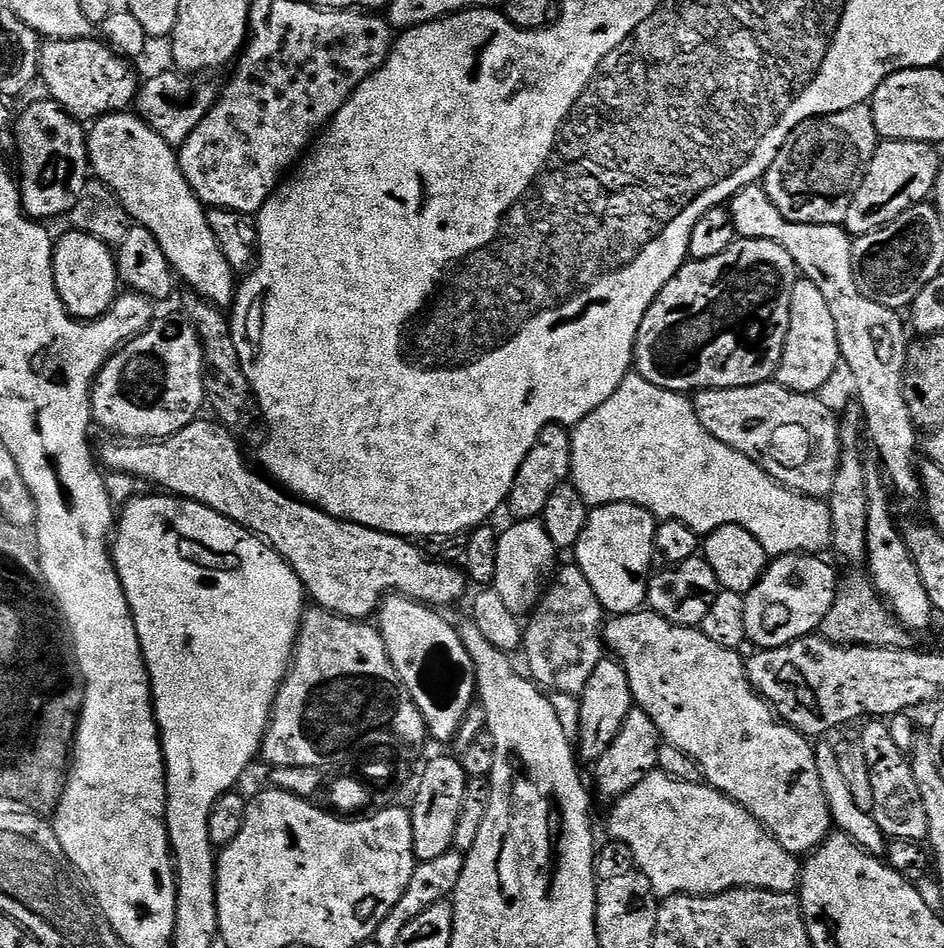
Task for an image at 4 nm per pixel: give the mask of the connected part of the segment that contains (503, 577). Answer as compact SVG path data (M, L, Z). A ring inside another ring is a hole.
M539 519L516 520L505 532L499 533L496 542L494 587L496 593L502 598L502 602L506 602L508 610L517 614L531 613L542 595L540 579L544 575L547 577L553 571L552 559L556 555L558 555L558 549L552 544L550 534L544 529Z

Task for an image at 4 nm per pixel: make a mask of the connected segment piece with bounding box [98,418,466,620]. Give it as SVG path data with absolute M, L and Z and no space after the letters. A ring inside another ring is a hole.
M197 418L192 421L191 424L187 424L182 430L178 430L172 436L164 436L160 440L133 440L127 436L118 436L115 434L109 435L108 440L104 440L98 444L98 460L105 469L127 471L129 473L137 474L150 478L154 484L161 484L161 489L167 490L173 496L179 496L185 500L196 500L200 504L206 505L210 510L214 510L218 514L228 516L236 524L241 524L247 532L255 532L259 534L267 543L271 544L274 551L283 558L286 563L294 570L294 574L298 574L298 578L304 583L304 591L309 597L312 596L319 607L324 608L327 612L337 612L339 616L349 616L352 620L364 620L368 618L368 615L375 613L379 609L382 597L385 594L396 594L407 596L409 600L415 600L417 602L423 602L429 606L440 606L436 604L450 604L454 600L458 599L464 592L464 580L466 584L466 576L459 567L456 568L452 564L443 564L440 560L431 560L422 549L419 548L419 543L413 542L411 539L403 536L396 536L393 532L379 532L373 528L367 528L361 524L355 524L349 520L339 520L336 516L326 514L320 508L316 508L313 504L306 504L303 500L289 494L285 489L277 486L271 479L265 478L259 471L255 472L254 469L248 468L248 464L244 461L244 456L240 453L240 448L236 445L237 437L233 433L229 432L223 424L217 422L215 419L209 418Z

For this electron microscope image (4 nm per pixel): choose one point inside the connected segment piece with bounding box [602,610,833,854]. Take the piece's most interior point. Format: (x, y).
(697, 693)

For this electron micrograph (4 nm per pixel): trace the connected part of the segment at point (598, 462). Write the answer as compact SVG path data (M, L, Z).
M629 374L618 386L618 390L614 390L611 398L606 402L602 402L602 406L595 408L585 420L575 425L571 429L570 435L572 438L572 471L570 473L570 483L589 506L630 502L631 504L642 506L648 512L651 512L657 521L677 520L686 526L690 526L690 530L694 530L698 534L713 532L715 528L723 524L737 524L746 530L750 530L750 534L754 534L754 538L758 538L758 542L762 542L762 546L768 552L769 557L772 558L800 553L820 554L823 553L823 548L827 549L832 543L830 510L823 499L807 496L803 492L794 492L792 489L785 488L783 484L779 484L779 482L773 480L750 457L743 456L738 450L734 450L730 446L718 442L718 438L714 438L709 434L702 426L702 422L698 422L693 401L687 395L671 392L662 386L654 386L654 382L646 382L646 378L642 378L639 374Z

